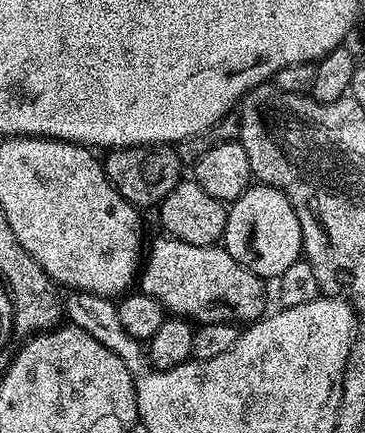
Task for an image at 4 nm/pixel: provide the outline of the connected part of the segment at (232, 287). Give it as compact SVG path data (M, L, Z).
M163 238L154 240L152 248L151 243L147 248L138 271L138 287L140 283L139 290L161 303L169 316L187 319L196 325L247 325L265 314L263 280L236 262L222 245L186 245L186 241Z

